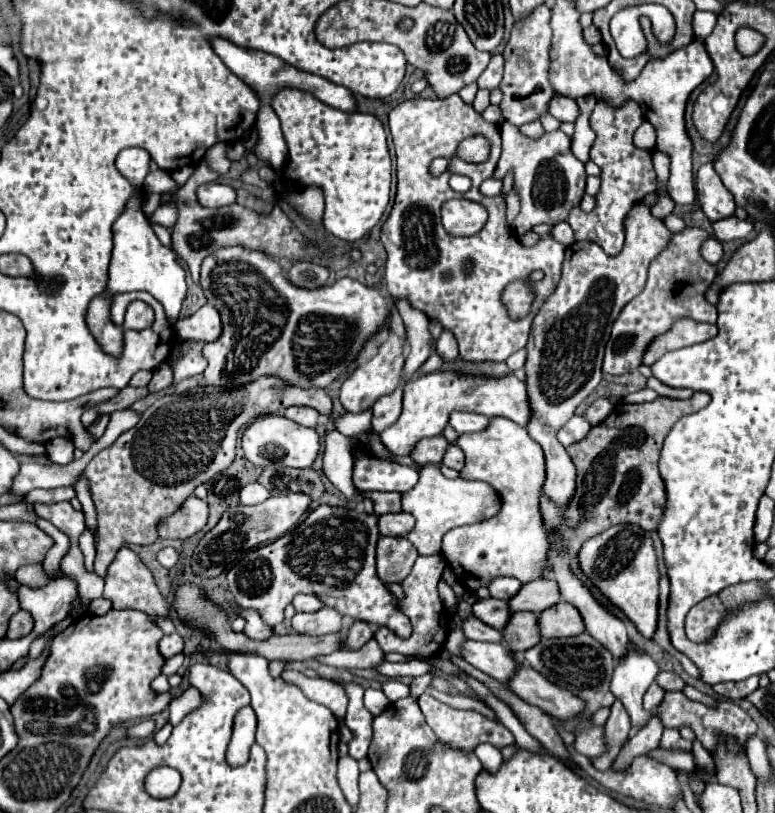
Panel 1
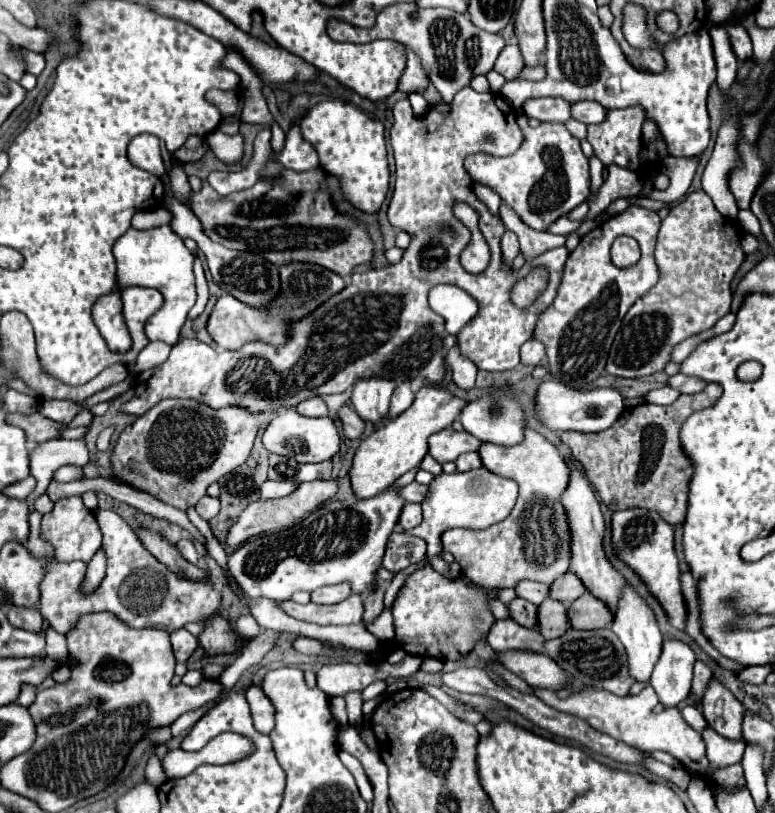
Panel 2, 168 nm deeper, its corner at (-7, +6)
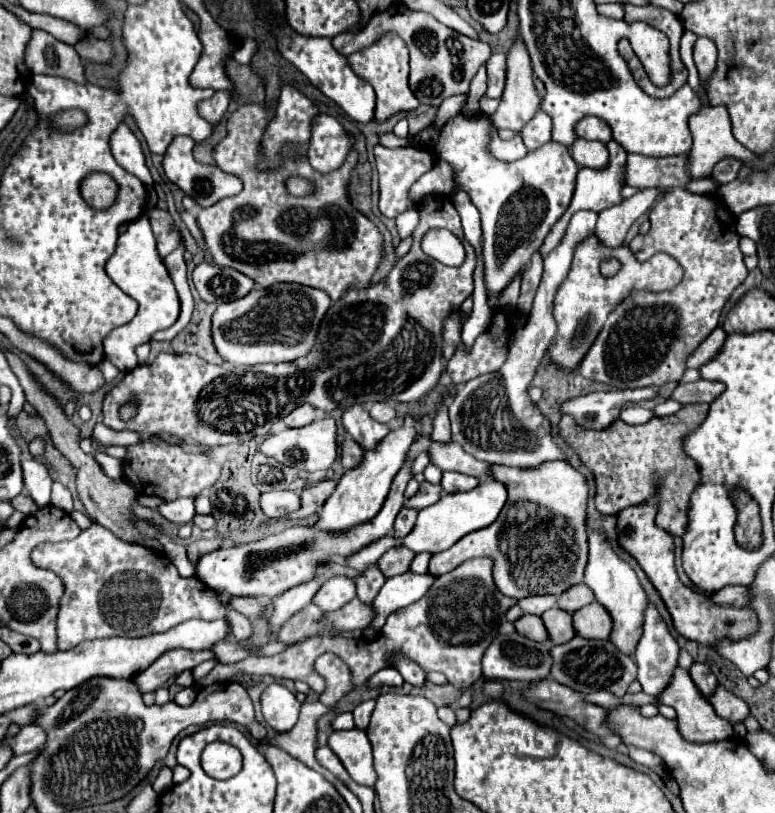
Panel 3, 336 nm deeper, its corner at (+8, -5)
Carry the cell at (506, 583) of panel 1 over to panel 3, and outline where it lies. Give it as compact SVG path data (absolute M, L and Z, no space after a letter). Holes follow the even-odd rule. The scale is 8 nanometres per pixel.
M533 595L519 601L523 613L535 613L535 615L541 615L555 605L557 605L557 595Z

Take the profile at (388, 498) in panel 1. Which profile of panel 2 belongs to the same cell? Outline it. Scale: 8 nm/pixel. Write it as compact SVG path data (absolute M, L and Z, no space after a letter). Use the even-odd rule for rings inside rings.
M412 482L412 484L404 486L404 488L400 488L400 496L406 502L422 502L424 496L426 496L426 490L428 490L428 486L422 486L422 484Z

